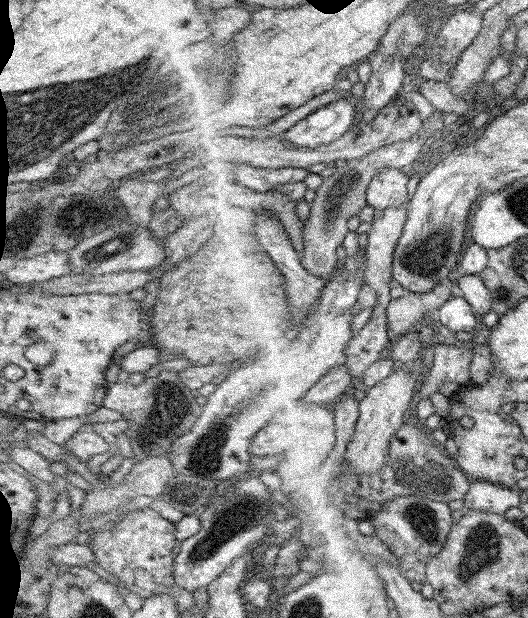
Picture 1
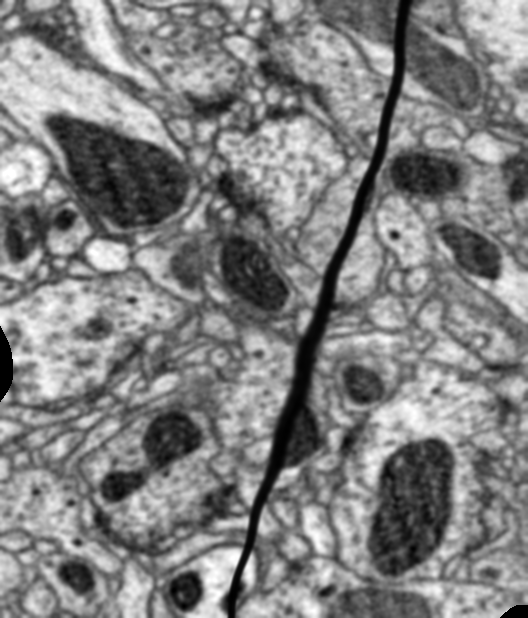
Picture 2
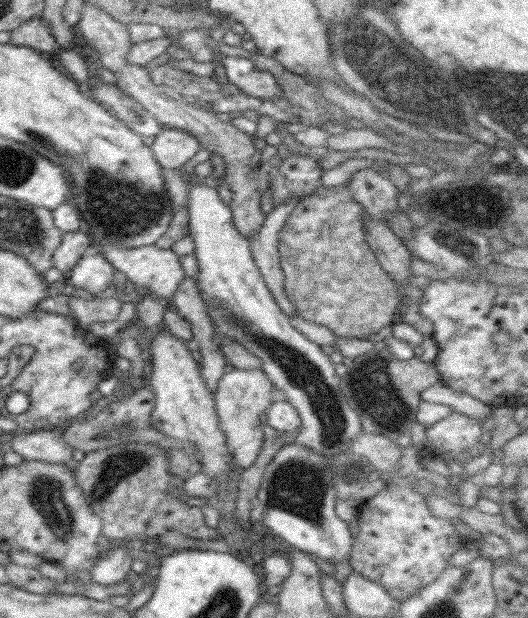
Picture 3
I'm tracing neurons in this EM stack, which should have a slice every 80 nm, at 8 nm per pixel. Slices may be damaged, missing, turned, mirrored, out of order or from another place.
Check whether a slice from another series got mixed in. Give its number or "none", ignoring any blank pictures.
none

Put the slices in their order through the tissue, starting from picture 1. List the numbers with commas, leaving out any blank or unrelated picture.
1, 3, 2

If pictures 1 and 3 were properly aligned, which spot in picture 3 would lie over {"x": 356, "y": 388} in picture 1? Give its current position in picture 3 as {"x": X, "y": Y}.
{"x": 205, "y": 347}

